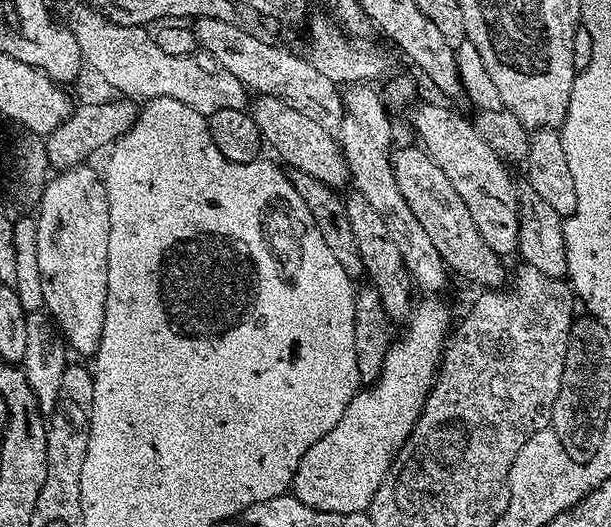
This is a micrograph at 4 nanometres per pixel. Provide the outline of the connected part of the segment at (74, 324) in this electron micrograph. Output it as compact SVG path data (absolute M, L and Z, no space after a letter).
M90 164L74 165L72 169L56 172L44 188L43 198L37 206L37 220L35 222L35 238L37 239L37 262L41 273L41 286L44 292L44 306L52 321L59 327L64 341L72 350L79 353L93 355L101 343L101 327L105 327L105 299L109 287L109 203L107 202L107 187L104 178Z

